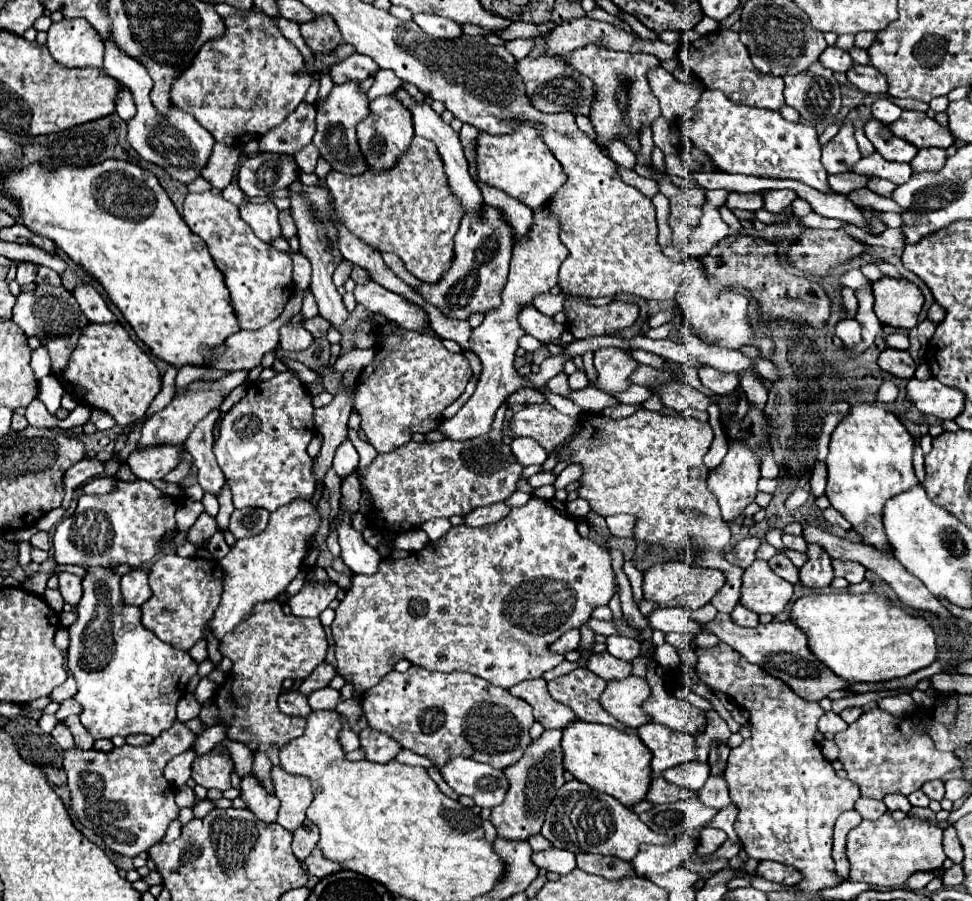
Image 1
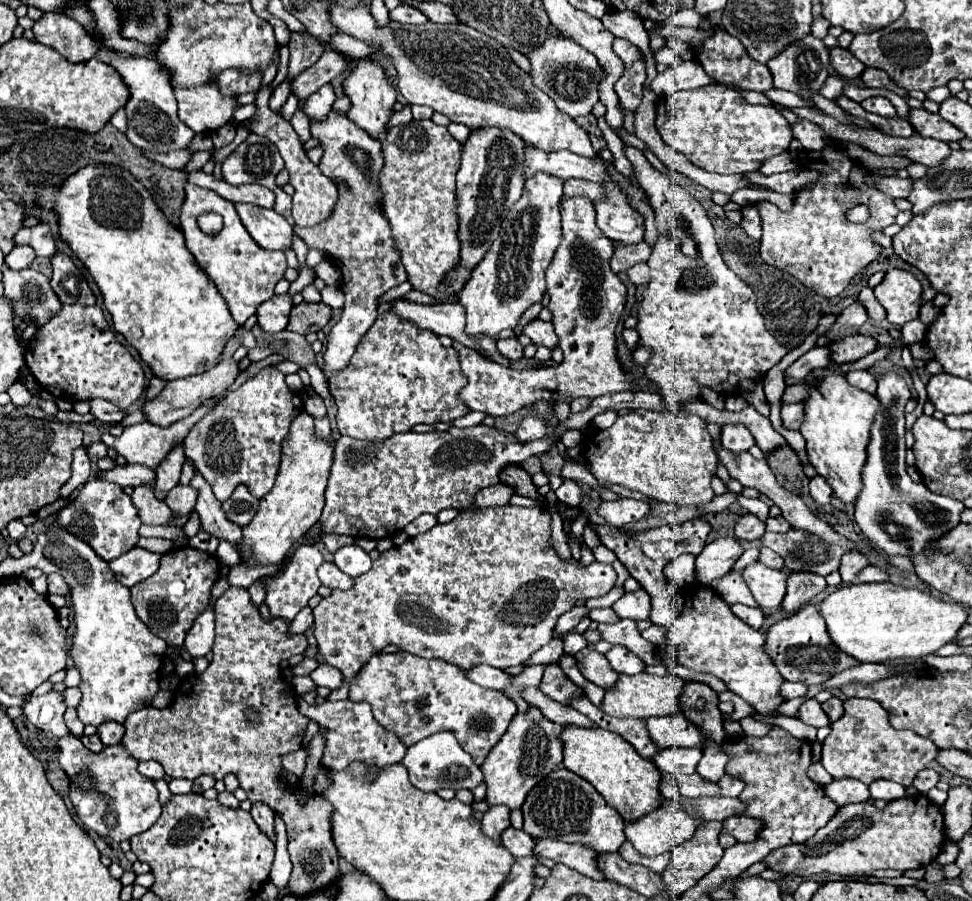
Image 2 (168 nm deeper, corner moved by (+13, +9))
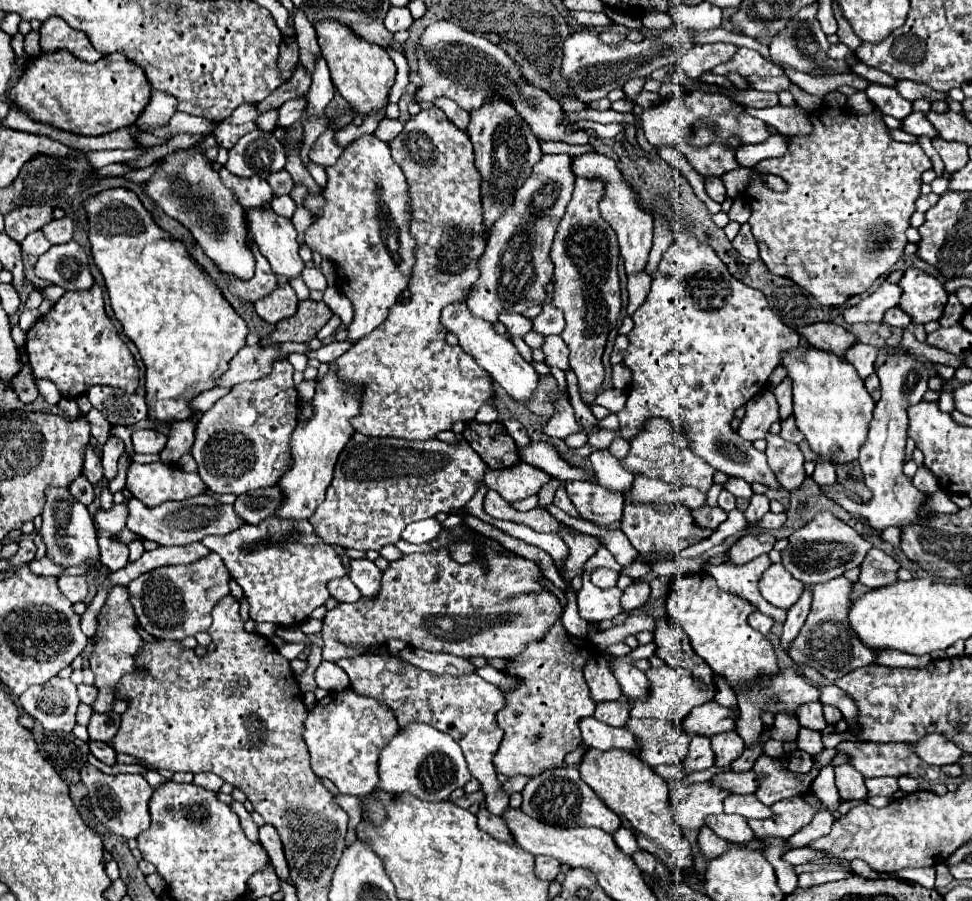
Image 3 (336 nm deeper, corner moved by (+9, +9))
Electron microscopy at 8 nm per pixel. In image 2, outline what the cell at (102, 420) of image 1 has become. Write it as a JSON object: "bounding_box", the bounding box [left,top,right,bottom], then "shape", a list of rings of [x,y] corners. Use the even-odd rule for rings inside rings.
{"bounding_box":[90,399,126,423],"shape":[[[94,399],[90,403],[90,413],[100,423],[120,423],[124,419],[124,415],[126,415],[124,411],[120,411],[118,407],[114,407],[112,403],[108,403],[104,399]]]}

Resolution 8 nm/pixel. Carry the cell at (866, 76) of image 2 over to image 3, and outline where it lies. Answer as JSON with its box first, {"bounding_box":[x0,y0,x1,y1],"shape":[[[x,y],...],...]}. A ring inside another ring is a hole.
{"bounding_box":[896,81,938,101],"shape":[[[898,81],[896,83],[896,91],[904,97],[904,99],[910,99],[910,101],[916,101],[916,99],[926,99],[926,101],[936,101],[938,95],[932,87],[926,87],[922,83],[910,83],[910,81]]]}

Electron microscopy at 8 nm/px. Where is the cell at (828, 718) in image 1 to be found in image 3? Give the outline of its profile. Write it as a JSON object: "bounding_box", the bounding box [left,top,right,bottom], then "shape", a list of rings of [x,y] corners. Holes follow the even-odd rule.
{"bounding_box":[796,701,826,731],"shape":[[[818,701],[798,707],[796,719],[798,719],[800,725],[804,725],[804,727],[808,727],[812,731],[824,731],[824,727],[826,727],[824,715],[822,715],[822,705]]]}

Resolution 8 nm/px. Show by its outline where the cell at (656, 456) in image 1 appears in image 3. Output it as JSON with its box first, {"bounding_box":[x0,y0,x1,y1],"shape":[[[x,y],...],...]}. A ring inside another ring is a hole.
{"bounding_box":[620,419,714,491],"shape":[[[652,419],[650,423],[646,423],[646,429],[640,431],[634,437],[634,441],[630,441],[630,453],[620,463],[630,473],[644,473],[646,477],[662,479],[666,483],[690,485],[690,487],[696,487],[700,491],[708,491],[712,487],[712,483],[714,483],[712,481],[714,469],[704,459],[698,459],[690,451],[688,441],[678,437],[674,433],[674,429],[670,429],[670,421],[666,421],[666,419]]]}

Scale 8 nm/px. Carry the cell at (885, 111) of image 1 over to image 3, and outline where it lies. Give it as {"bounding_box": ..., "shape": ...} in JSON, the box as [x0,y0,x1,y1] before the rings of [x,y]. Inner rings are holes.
{"bounding_box":[868,83,912,119],"shape":[[[872,83],[868,89],[868,99],[874,103],[876,109],[880,109],[884,115],[896,117],[896,119],[906,119],[912,113],[912,103],[908,99],[902,99],[894,87],[884,87]]]}

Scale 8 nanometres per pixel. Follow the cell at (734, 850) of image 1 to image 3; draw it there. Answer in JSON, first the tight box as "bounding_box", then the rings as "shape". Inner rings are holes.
{"bounding_box":[750,795,816,839],"shape":[[[800,795],[776,803],[774,811],[778,815],[774,815],[772,819],[750,821],[750,827],[754,829],[756,839],[764,839],[764,837],[784,837],[784,839],[788,839],[796,831],[800,831],[804,825],[808,825],[816,815],[816,807],[812,807]]]}

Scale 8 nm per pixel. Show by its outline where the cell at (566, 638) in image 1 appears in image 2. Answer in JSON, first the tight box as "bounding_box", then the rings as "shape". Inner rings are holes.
{"bounding_box":[554,605,588,635],"shape":[[[584,605],[572,607],[570,611],[566,611],[566,613],[558,619],[554,633],[556,633],[556,635],[566,635],[566,633],[570,633],[572,629],[576,629],[576,625],[580,623],[580,619],[582,619],[584,615],[588,615],[588,609],[586,609]]]}

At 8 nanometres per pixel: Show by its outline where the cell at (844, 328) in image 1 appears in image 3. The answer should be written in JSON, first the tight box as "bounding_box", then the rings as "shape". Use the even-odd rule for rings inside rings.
{"bounding_box":[844,283,902,323],"shape":[[[884,283],[876,293],[862,299],[856,307],[844,309],[844,319],[848,323],[880,323],[882,315],[900,303],[902,289],[896,283]]]}

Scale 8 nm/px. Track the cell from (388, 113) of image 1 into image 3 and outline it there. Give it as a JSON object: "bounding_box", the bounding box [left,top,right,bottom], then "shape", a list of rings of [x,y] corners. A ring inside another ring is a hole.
{"bounding_box":[314,19,396,115],"shape":[[[326,19],[326,23],[314,23],[314,29],[318,35],[322,57],[326,59],[330,69],[332,85],[354,107],[354,111],[360,115],[368,115],[372,109],[386,105],[396,75],[396,65],[390,59],[388,51],[380,45],[358,39],[358,35],[350,31],[350,27],[342,27],[342,23],[334,23],[334,19]]]}

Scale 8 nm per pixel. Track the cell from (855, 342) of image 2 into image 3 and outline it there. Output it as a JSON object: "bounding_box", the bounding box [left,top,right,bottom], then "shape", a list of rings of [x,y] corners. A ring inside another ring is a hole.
{"bounding_box":[796,323,856,357],"shape":[[[812,323],[810,327],[800,327],[796,333],[810,345],[822,347],[824,351],[832,351],[840,357],[844,357],[846,349],[856,343],[856,337],[852,333],[834,323]]]}

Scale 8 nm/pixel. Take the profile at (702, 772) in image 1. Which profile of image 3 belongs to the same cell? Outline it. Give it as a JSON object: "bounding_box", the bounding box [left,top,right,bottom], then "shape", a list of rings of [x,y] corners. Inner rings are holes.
{"bounding_box":[684,737,714,773],"shape":[[[692,737],[690,741],[690,751],[688,757],[684,761],[686,771],[694,773],[694,771],[702,771],[714,765],[714,751],[710,747],[710,739],[708,737]]]}

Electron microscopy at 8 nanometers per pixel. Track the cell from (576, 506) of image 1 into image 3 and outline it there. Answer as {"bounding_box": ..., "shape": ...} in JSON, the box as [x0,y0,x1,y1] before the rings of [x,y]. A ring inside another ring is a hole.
{"bounding_box":[566,481,624,527],"shape":[[[568,481],[566,491],[578,511],[578,517],[602,527],[620,521],[624,505],[622,493],[588,481]]]}

